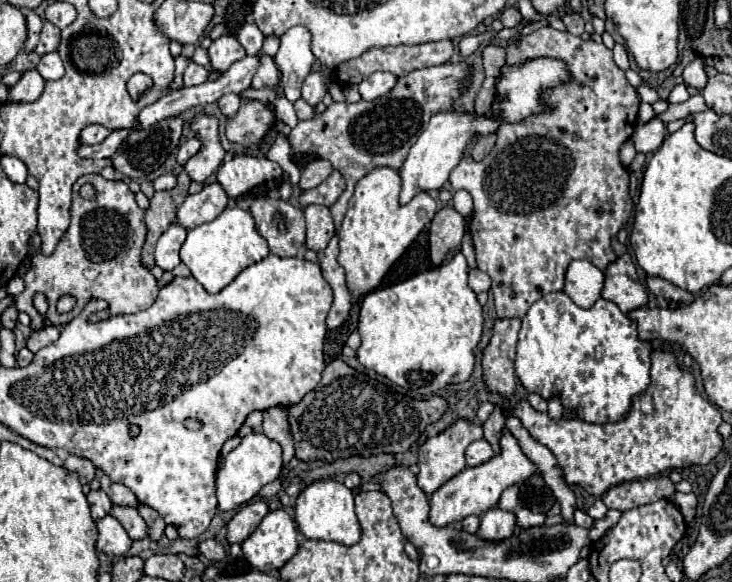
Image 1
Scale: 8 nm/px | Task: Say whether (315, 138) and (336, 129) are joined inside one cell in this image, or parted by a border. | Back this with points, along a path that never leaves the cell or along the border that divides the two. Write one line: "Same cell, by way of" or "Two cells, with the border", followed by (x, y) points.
Same cell, by way of (322, 138)

